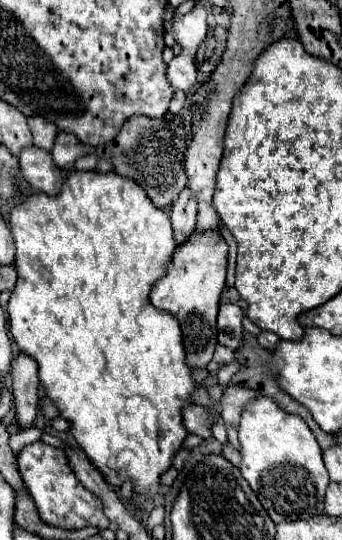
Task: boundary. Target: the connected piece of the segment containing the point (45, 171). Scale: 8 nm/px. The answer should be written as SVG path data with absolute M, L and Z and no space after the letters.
M33 145L19 153L19 169L33 189L47 195L57 195L65 179L65 173L53 163L51 153Z

